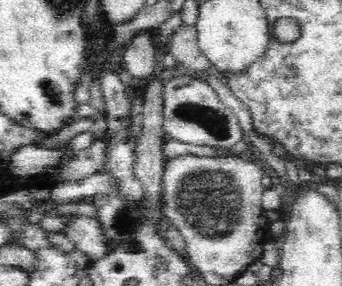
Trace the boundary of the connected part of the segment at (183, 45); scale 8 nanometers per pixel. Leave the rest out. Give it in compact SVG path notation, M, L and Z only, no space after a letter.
M182 24L171 38L169 53L193 74L217 74L210 60L199 48L196 26Z

